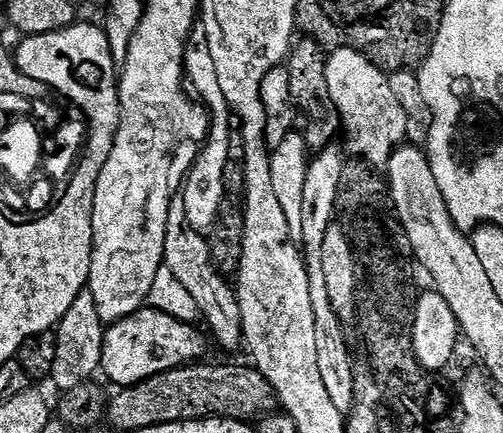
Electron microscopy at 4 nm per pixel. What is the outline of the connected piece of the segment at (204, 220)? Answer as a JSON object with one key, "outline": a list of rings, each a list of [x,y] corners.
{"outline":[[[200,24],[194,25],[185,48],[185,71],[188,81],[191,80],[194,90],[209,108],[213,119],[208,119],[207,137],[203,142],[205,147],[202,148],[201,155],[194,160],[193,167],[190,168],[189,175],[185,178],[185,191],[181,190],[179,197],[186,204],[187,220],[190,221],[191,228],[200,232],[208,232],[215,224],[222,202],[226,201],[227,198],[223,184],[223,168],[227,164],[231,111],[219,85],[215,62],[211,57],[211,50],[207,43],[206,28]]]}

